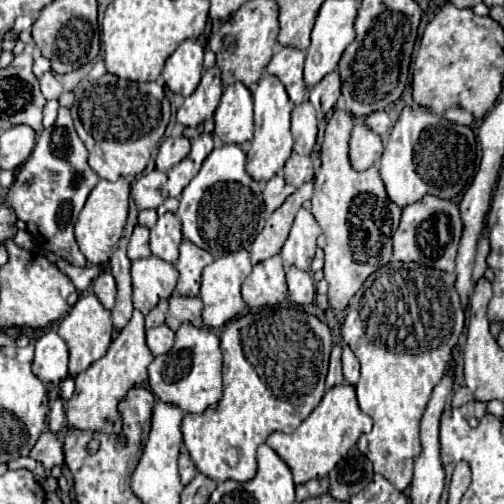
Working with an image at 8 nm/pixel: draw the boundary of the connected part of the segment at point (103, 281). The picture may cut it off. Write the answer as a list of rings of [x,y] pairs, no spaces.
[[[101,272],[95,282],[93,282],[93,292],[95,296],[99,298],[99,302],[105,306],[105,308],[113,308],[115,306],[115,294],[117,294],[117,288],[115,288],[115,278],[111,272]]]

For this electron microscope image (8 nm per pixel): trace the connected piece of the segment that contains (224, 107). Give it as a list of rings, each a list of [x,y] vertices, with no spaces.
[[[241,82],[225,88],[215,110],[215,134],[225,144],[243,144],[253,138],[253,98]]]

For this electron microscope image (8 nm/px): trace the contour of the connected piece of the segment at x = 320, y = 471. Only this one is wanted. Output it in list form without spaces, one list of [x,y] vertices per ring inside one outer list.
[[[339,384],[325,392],[319,406],[301,422],[301,426],[295,432],[291,434],[273,432],[267,438],[267,444],[287,462],[287,466],[293,472],[295,484],[303,484],[313,478],[325,478],[341,460],[341,452],[353,448],[359,436],[369,430],[371,430],[371,418],[361,412],[355,398],[355,388]]]

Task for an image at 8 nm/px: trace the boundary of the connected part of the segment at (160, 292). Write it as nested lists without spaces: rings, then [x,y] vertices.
[[[149,256],[131,262],[131,278],[133,278],[133,306],[147,314],[157,306],[161,298],[169,298],[175,290],[179,272],[173,264]]]

